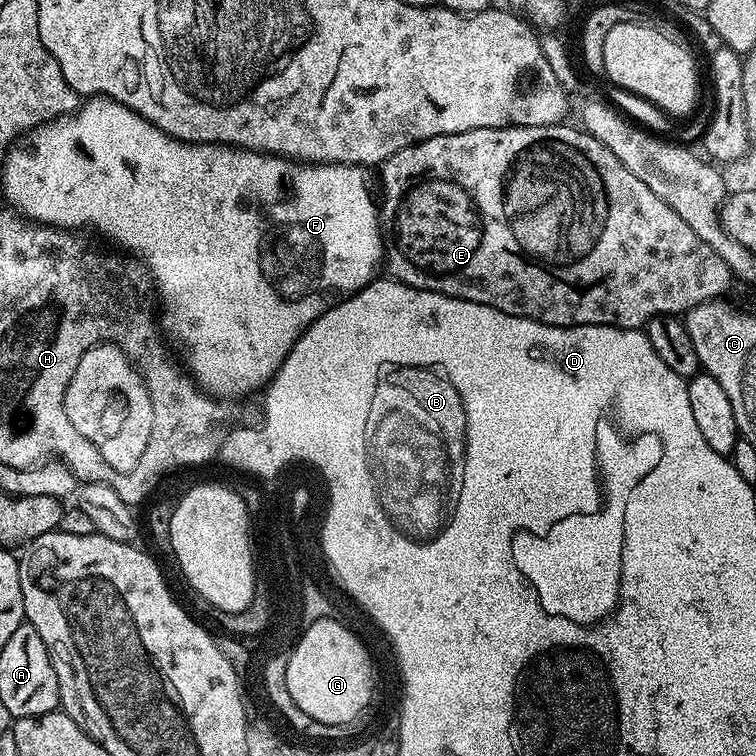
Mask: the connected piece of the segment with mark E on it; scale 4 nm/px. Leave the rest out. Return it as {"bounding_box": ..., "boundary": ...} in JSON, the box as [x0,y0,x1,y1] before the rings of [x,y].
{"bounding_box":[378,122,734,329],"boundary":[[[568,122],[550,126],[530,126],[529,128],[479,128],[458,134],[435,136],[414,144],[410,148],[398,150],[385,160],[380,172],[380,196],[378,192],[378,211],[380,213],[380,234],[386,253],[387,275],[397,280],[405,288],[426,290],[429,294],[437,292],[470,302],[485,304],[502,310],[511,316],[524,316],[555,328],[577,328],[583,324],[605,324],[611,328],[643,329],[653,316],[686,314],[694,306],[705,304],[708,300],[719,300],[725,295],[734,277],[730,266],[646,186],[646,182],[634,178],[614,154],[598,138],[579,127],[571,128]]]}

